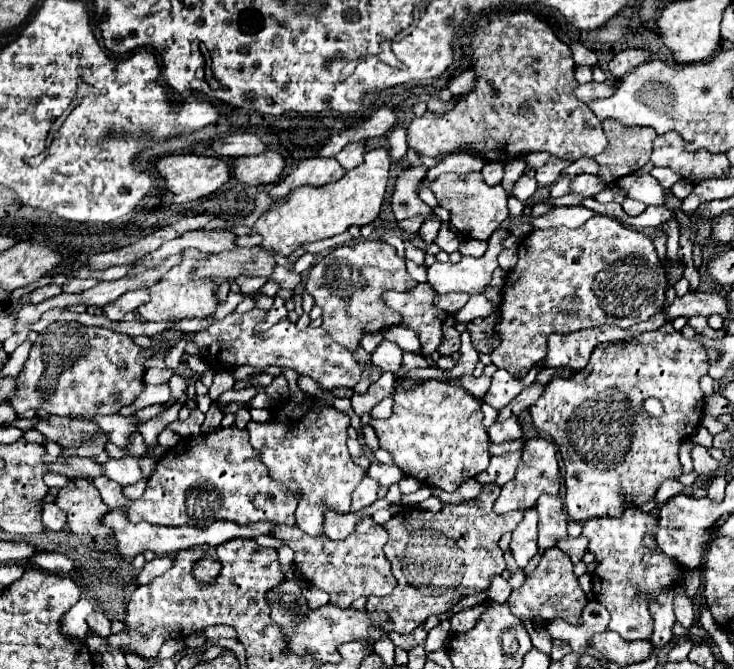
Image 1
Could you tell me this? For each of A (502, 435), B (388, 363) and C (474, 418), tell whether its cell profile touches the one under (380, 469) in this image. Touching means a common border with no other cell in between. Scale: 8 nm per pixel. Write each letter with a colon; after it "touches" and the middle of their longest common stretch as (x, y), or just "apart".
A: apart
B: apart
C: touches (400, 469)

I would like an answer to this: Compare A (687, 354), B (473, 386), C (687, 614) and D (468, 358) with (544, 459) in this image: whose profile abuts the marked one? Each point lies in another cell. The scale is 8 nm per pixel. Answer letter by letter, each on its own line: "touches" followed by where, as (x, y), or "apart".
A: touches (551, 440)
B: apart
C: apart
D: apart

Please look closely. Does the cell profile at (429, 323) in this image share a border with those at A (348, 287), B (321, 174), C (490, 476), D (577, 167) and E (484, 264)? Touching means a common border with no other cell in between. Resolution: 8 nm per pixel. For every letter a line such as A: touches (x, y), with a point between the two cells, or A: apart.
A: touches (392, 308)
B: apart
C: apart
D: apart
E: touches (432, 286)

